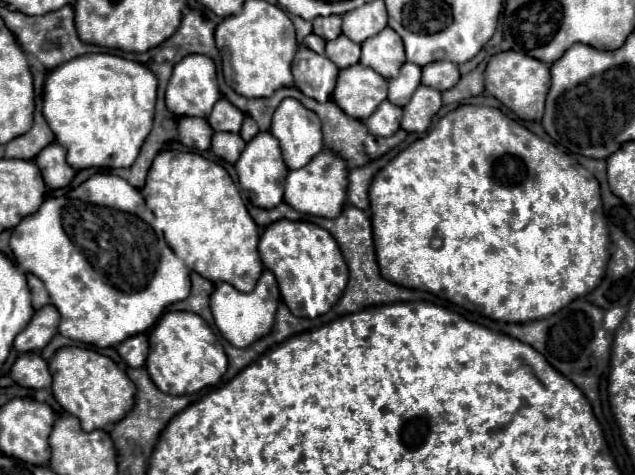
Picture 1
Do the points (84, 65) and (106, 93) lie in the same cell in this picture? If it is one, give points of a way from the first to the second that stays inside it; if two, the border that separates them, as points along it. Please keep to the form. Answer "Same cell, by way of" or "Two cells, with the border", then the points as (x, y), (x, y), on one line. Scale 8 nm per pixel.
Same cell, by way of (93, 80)

